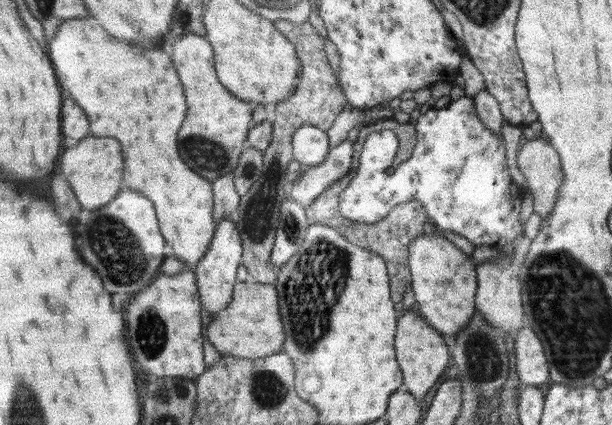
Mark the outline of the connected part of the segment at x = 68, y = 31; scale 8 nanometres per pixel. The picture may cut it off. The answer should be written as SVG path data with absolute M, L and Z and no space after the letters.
M96 18L66 20L60 26L60 36L56 36L56 40L48 45L48 53L60 84L70 90L72 96L76 96L76 102L88 112L88 118L92 120L92 134L112 136L124 144L123 155L126 160L125 168L128 170L125 187L130 186L152 200L160 216L161 231L165 239L173 244L174 256L196 273L199 262L207 254L215 238L215 192L212 181L192 172L192 168L188 168L188 164L180 158L178 132L182 128L182 122L186 120L188 104L176 68L168 66L168 70L158 70L152 60L148 60L140 52L138 46L122 42L116 36L108 34L96 22Z

